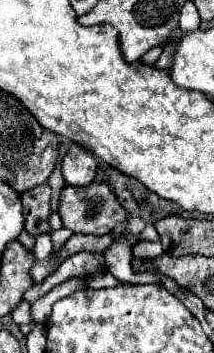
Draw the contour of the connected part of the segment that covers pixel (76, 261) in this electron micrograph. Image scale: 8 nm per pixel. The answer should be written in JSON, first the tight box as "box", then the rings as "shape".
{"box":[23,251,105,305],"shape":[[[82,251],[68,257],[59,268],[50,276],[46,277],[41,283],[33,285],[23,295],[23,300],[31,305],[48,293],[53,287],[66,281],[71,277],[83,277],[90,275],[105,267],[103,254]]]}

